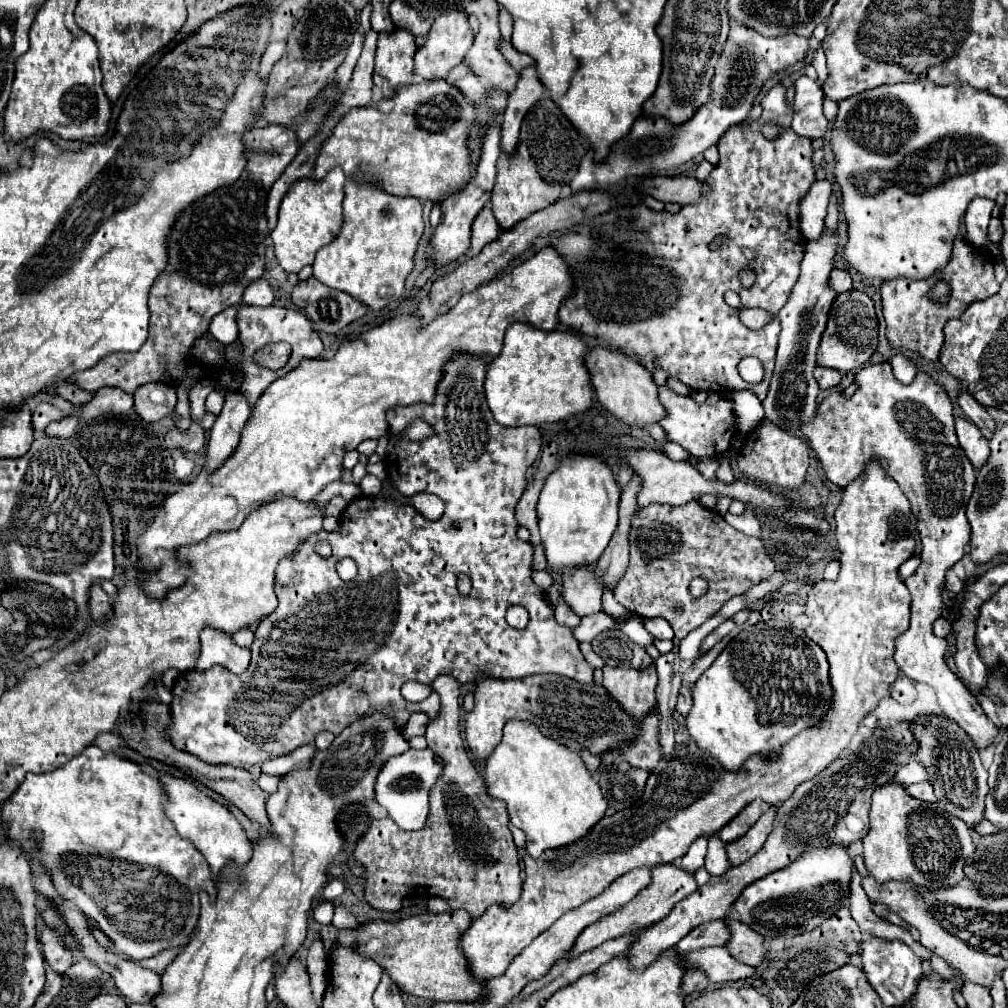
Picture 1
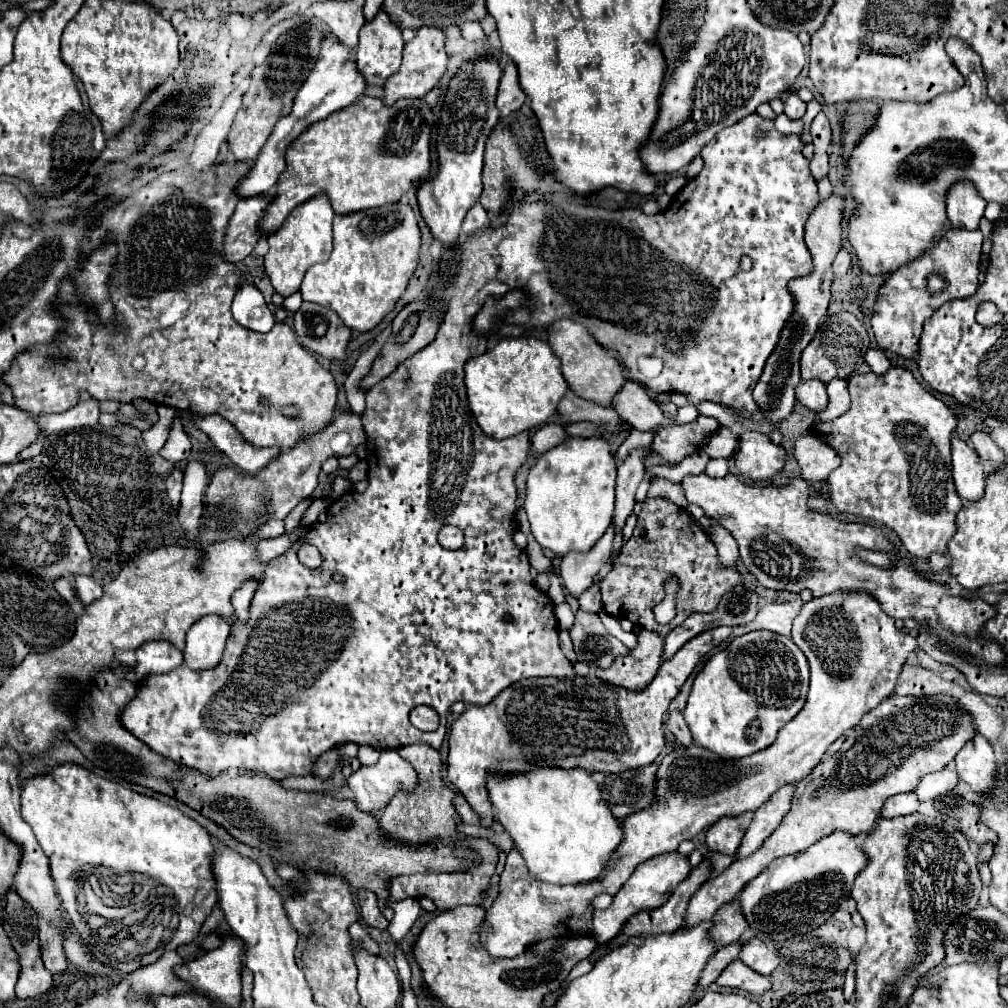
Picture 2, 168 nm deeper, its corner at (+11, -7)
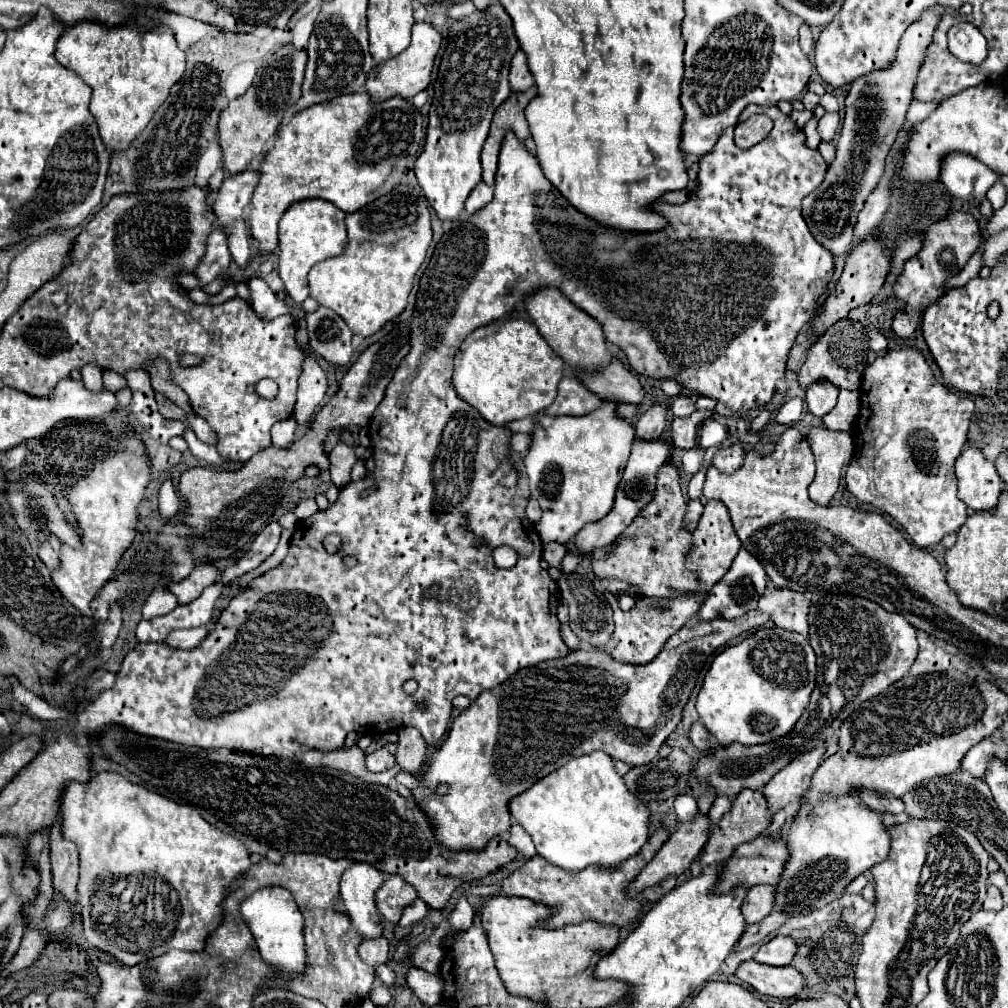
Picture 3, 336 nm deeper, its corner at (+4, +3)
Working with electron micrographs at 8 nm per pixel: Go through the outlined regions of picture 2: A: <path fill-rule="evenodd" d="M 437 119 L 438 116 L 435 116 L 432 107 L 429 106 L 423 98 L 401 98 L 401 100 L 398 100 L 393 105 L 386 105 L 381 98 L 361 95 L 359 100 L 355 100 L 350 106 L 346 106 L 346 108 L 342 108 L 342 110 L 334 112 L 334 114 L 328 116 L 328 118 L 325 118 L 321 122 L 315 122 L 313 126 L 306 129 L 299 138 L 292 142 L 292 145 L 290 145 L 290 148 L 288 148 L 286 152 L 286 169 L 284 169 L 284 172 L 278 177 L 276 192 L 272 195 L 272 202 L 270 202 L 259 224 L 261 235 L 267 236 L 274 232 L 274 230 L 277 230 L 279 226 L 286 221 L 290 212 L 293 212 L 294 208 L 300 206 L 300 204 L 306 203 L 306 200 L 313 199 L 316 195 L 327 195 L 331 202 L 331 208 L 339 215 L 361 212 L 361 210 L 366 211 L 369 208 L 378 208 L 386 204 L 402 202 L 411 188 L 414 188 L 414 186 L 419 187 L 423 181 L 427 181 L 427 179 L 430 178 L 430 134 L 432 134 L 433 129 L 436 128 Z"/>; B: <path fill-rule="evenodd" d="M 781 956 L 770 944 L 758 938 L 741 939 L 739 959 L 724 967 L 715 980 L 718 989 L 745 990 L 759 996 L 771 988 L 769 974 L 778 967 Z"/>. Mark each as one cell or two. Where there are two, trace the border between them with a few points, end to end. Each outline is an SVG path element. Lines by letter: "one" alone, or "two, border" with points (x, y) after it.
A: one
B: two, border (739, 959), (759, 973), (768, 975)

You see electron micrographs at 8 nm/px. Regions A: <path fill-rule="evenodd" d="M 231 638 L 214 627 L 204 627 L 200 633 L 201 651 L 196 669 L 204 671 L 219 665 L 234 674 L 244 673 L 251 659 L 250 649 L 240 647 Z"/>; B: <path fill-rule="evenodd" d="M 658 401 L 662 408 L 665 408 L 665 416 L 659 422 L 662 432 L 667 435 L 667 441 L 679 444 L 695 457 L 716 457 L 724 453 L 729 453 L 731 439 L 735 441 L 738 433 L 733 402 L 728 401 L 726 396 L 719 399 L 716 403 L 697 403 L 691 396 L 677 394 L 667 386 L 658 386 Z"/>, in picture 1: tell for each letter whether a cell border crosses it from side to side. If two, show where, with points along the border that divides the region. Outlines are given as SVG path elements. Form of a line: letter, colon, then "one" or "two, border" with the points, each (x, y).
A: one
B: one

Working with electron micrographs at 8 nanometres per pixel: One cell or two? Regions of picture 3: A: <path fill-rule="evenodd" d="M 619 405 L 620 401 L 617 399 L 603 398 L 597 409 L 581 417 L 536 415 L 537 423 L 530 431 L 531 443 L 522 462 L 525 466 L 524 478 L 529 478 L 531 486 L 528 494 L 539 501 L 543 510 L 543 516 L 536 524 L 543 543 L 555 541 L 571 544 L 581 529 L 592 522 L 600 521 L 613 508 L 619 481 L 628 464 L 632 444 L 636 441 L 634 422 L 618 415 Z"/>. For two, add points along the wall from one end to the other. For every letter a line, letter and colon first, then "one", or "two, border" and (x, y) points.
A: one

